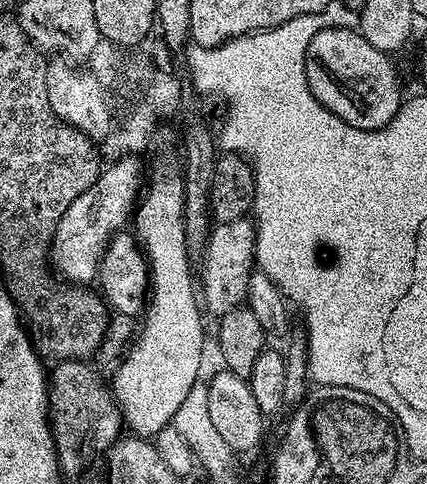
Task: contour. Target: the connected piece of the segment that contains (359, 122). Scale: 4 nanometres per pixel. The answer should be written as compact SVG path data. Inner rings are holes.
M323 27L312 34L305 61L305 73L309 81L309 89L325 109L329 109L337 117L344 119L350 127L362 131L380 131L399 112L399 75L391 64L392 56L388 52L377 49L365 41L358 30L350 31L347 27Z

